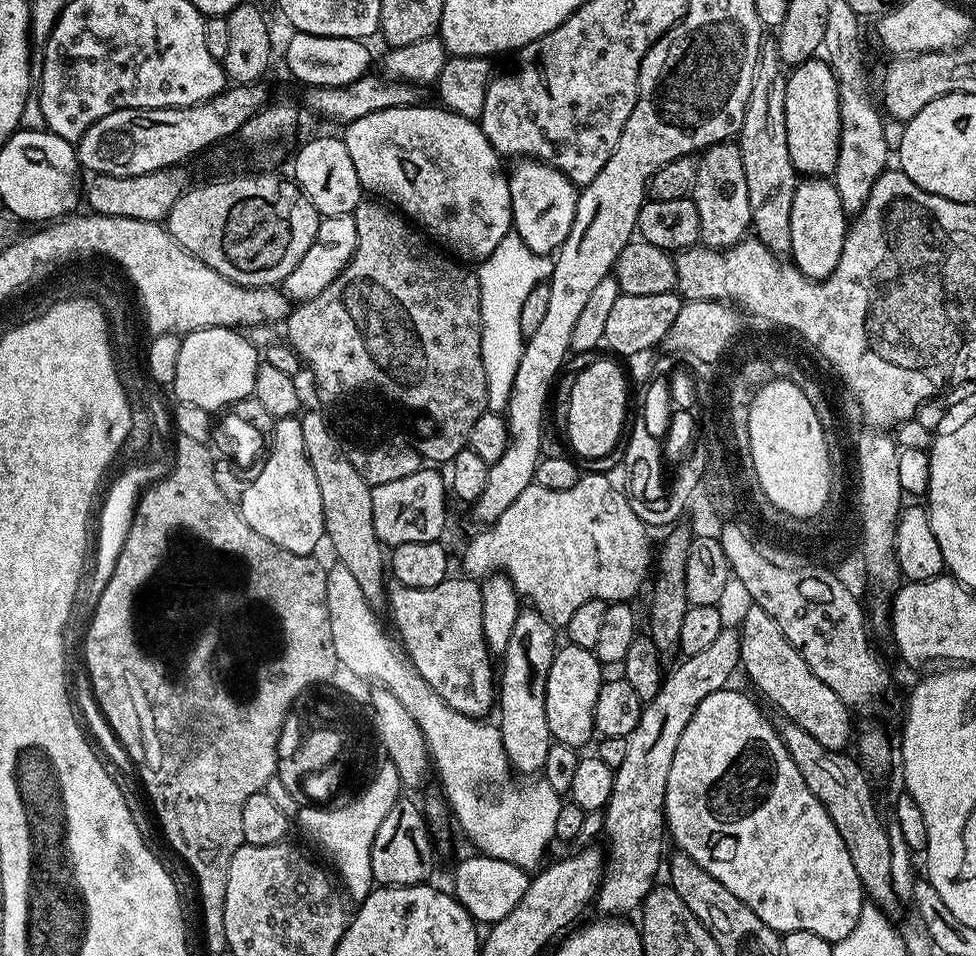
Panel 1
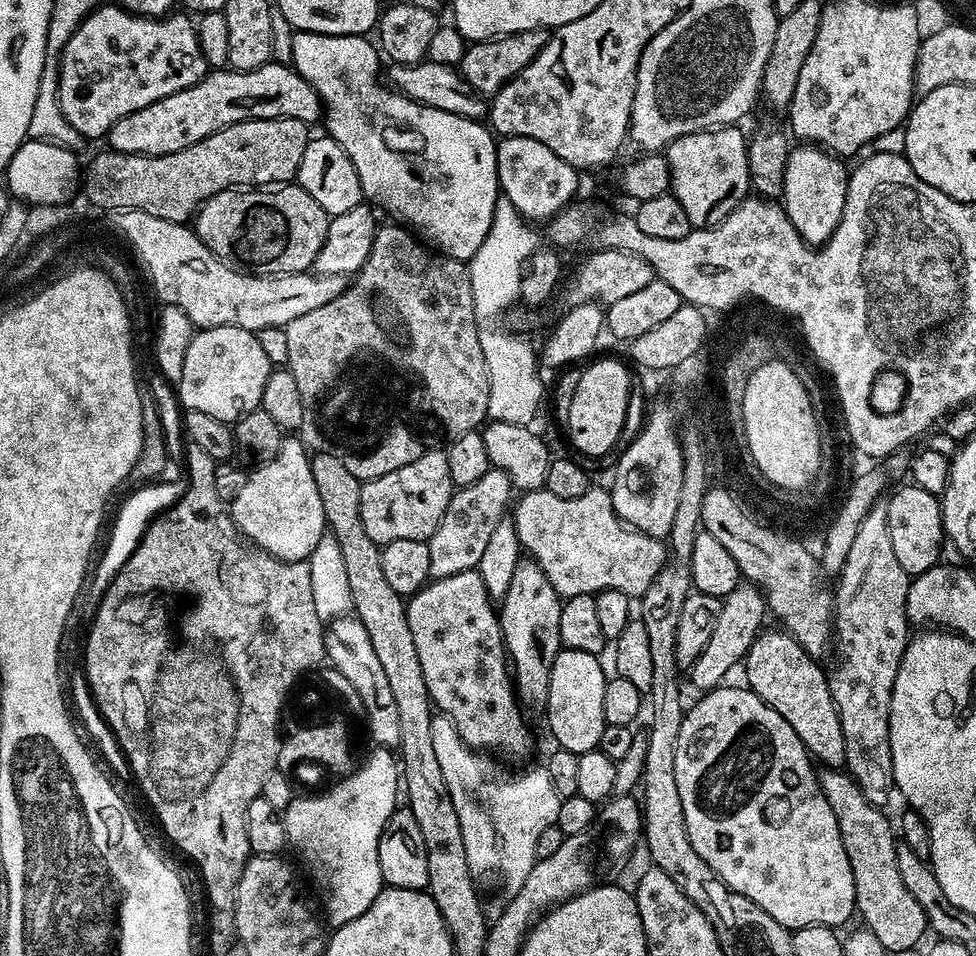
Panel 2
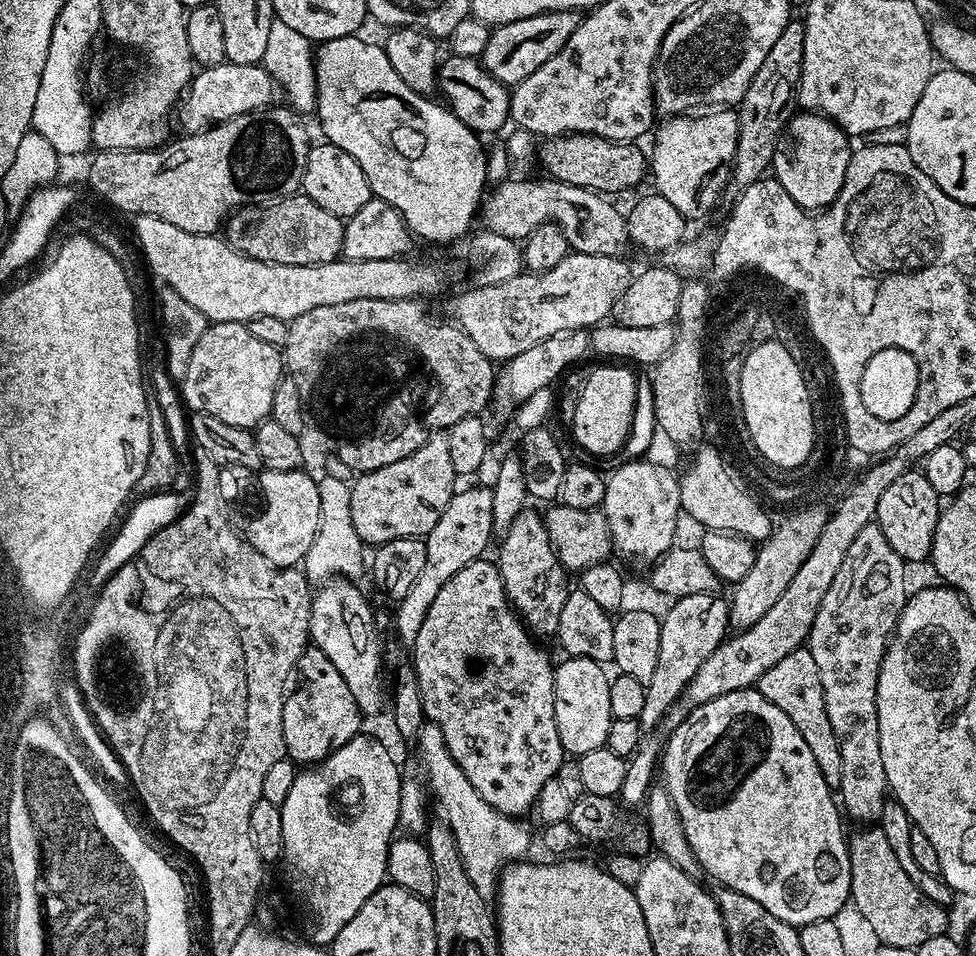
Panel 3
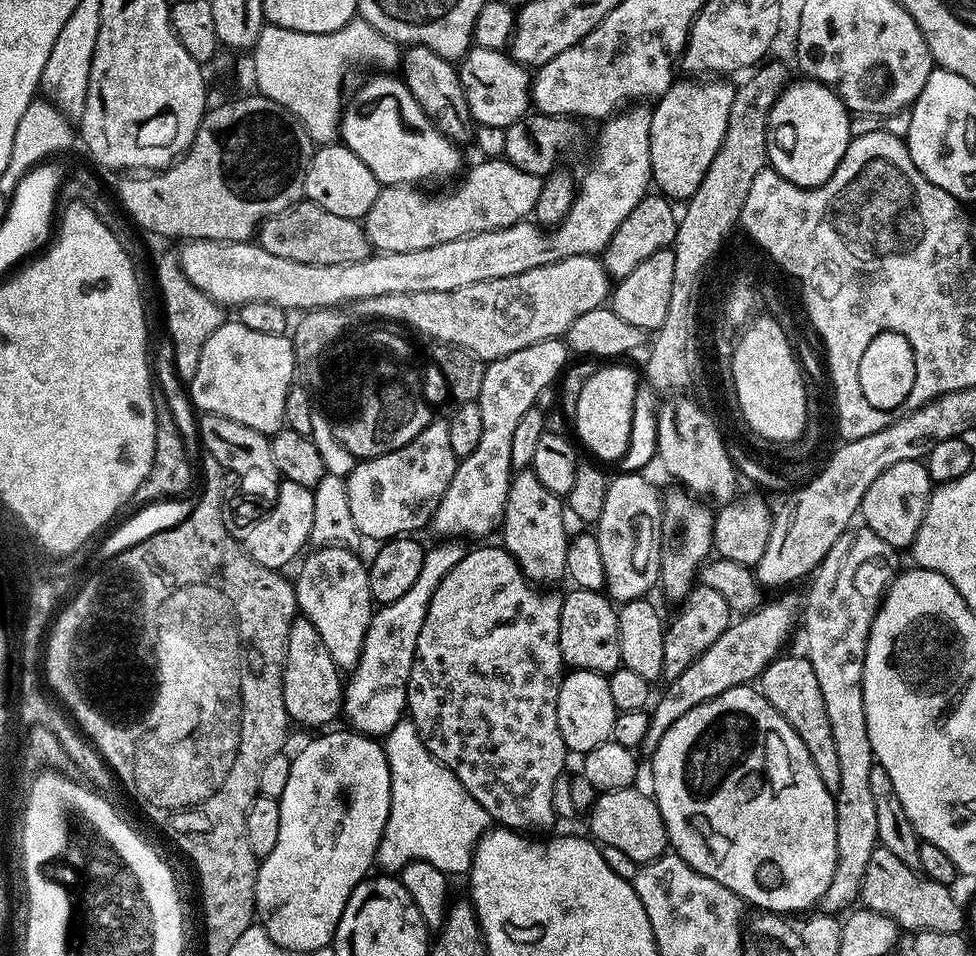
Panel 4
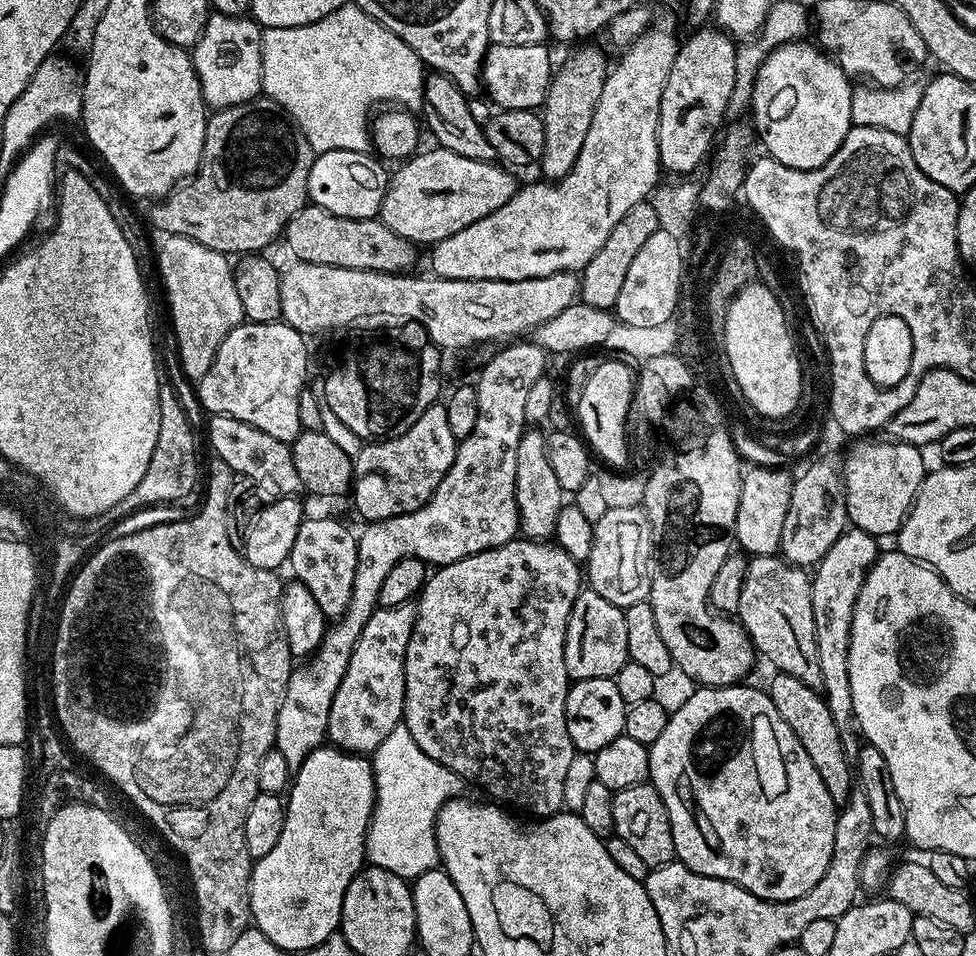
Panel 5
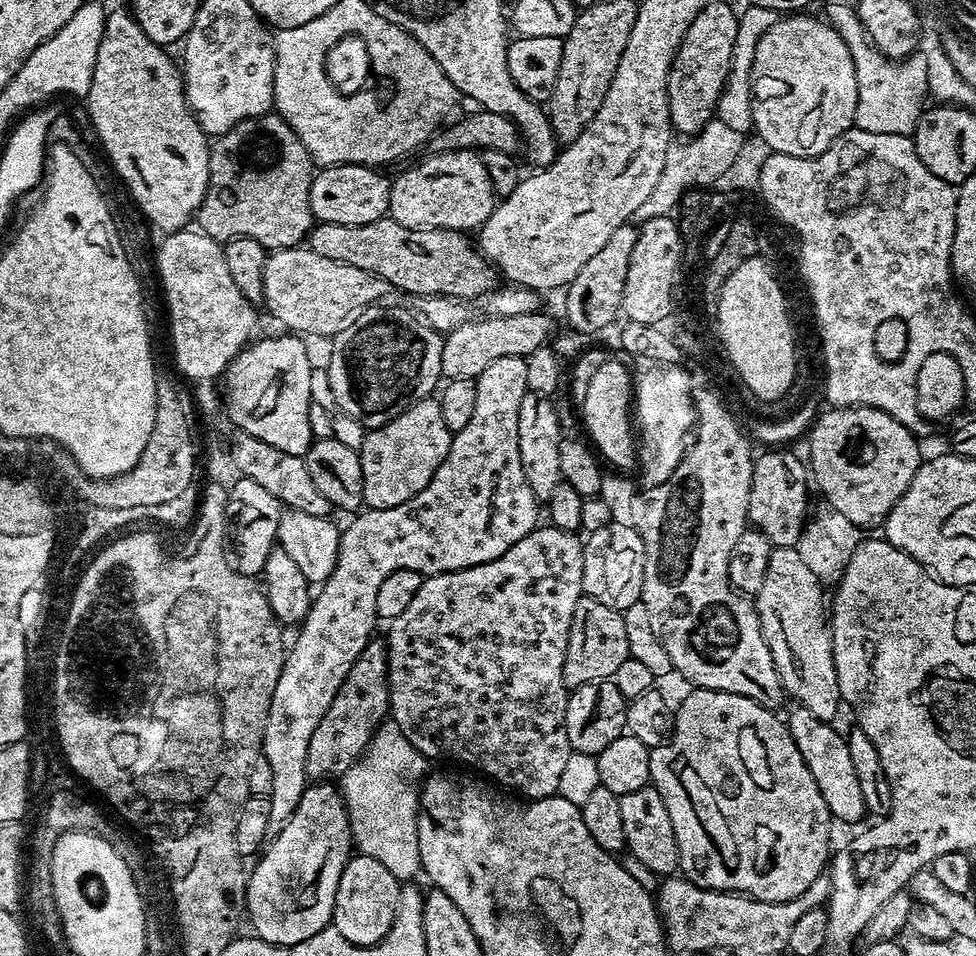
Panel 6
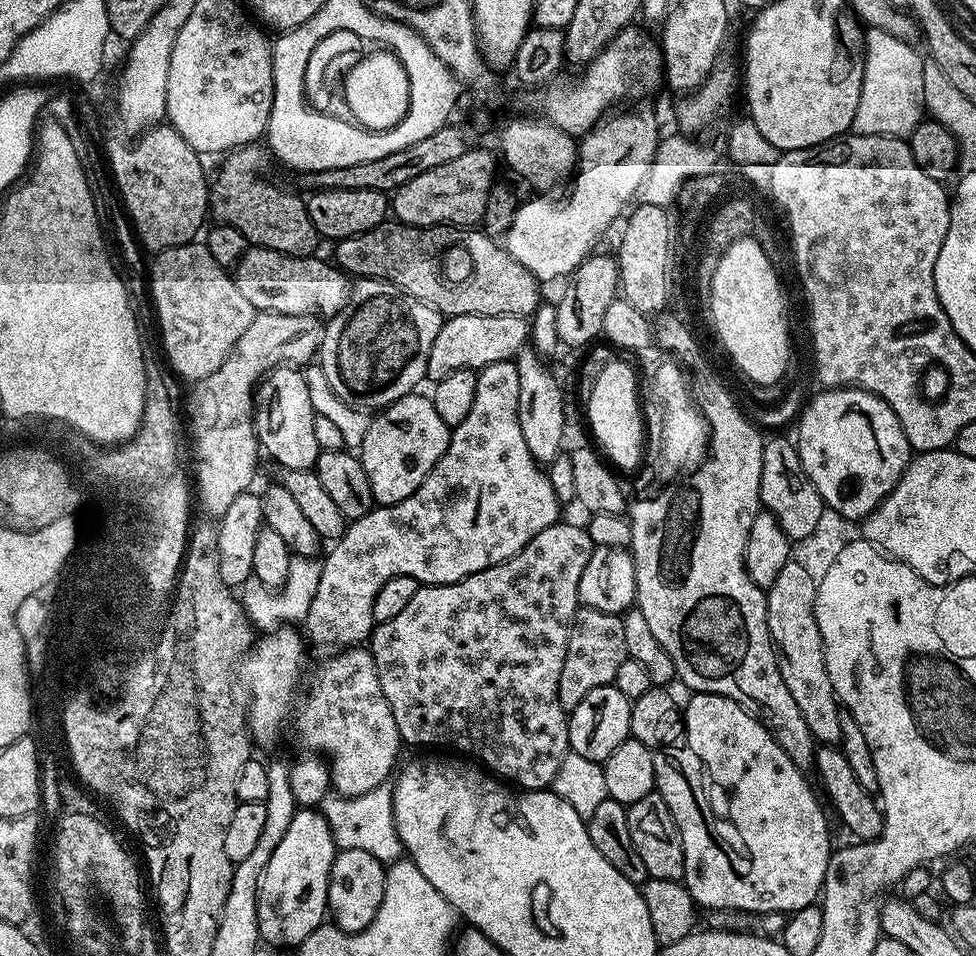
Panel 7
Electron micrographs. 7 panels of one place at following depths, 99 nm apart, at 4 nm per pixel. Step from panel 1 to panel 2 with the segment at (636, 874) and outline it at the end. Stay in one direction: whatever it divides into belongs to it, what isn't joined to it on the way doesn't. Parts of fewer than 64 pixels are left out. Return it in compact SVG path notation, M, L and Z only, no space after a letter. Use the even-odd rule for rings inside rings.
M741 583L728 596L723 597L718 622L710 633L710 642L706 642L706 650L698 654L698 658L692 664L690 675L692 684L699 690L711 690L721 687L732 667L739 665L747 656L750 646L756 641L765 627L764 616L766 617L766 601L764 593L754 584Z

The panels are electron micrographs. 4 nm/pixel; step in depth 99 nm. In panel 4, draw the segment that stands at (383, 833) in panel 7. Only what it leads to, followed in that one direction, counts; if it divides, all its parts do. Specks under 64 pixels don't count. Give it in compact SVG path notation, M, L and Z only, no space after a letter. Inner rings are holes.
M410 718L398 721L383 741L390 766L390 814L386 818L384 840L376 851L376 864L385 873L399 874L409 860L429 861L447 876L467 875L480 837L492 819L486 809L474 801L457 776L426 750Z

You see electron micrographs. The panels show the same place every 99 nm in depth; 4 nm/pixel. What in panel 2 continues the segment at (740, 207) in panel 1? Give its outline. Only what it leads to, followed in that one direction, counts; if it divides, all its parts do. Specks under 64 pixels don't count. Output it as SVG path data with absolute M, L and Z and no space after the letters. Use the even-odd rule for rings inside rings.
M743 127L707 128L679 136L666 149L672 186L671 195L682 202L693 228L712 228L721 224L750 192L748 169L749 141Z

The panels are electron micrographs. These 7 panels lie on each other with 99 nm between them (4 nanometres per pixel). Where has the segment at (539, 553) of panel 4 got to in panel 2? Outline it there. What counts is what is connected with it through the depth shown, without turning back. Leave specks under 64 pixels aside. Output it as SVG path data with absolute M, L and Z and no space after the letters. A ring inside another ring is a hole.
M521 558L514 566L514 579L498 606L500 633L504 635L504 651L508 653L517 697L529 713L543 713L548 707L550 670L561 650L558 618L562 618L562 597L550 586L550 578L531 558Z

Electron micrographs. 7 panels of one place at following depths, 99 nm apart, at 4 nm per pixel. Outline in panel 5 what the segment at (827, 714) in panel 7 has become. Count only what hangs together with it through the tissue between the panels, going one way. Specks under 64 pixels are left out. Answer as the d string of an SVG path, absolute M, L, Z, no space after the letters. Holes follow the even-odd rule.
M779 555L751 557L735 615L747 630L753 649L757 653L765 652L776 672L790 674L811 688L823 689L822 665L818 662L814 630L812 577L801 565L790 564Z

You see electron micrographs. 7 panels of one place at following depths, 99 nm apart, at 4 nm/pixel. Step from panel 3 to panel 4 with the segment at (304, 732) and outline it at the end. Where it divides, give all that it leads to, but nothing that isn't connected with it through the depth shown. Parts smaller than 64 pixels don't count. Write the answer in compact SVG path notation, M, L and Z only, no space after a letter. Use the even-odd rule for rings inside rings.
M303 616L296 617L288 628L283 666L283 704L289 719L315 730L331 725L328 723L336 716L338 718L343 711L343 685L341 671L330 658L326 642L314 629L314 624Z

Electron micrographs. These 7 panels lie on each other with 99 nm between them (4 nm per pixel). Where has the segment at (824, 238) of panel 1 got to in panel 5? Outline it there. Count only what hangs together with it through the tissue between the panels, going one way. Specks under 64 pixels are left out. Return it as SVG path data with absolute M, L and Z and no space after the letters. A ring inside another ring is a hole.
M786 43L769 53L757 70L750 107L750 120L759 142L764 143L763 151L794 170L822 166L854 127L850 77L827 52L806 43Z

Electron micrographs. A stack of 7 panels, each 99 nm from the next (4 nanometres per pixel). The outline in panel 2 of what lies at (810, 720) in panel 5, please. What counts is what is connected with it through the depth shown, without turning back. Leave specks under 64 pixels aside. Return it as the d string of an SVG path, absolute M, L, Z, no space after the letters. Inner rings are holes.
M783 630L768 631L761 631L742 661L742 669L744 668L745 674L748 675L747 687L751 688L754 694L758 694L758 698L762 698L762 702L766 702L774 710L778 710L778 714L782 714L782 718L786 718L786 722L790 722L794 734L798 734L798 738L802 738L804 748L813 761L819 762L826 768L843 769L845 762L842 722L838 718L838 710L834 706L834 698L830 694L825 669L820 669L821 665L813 660L810 654L806 654L806 650L802 650L802 646L793 636L789 636Z

